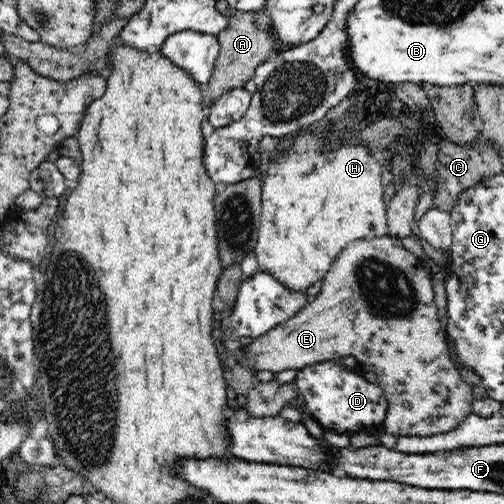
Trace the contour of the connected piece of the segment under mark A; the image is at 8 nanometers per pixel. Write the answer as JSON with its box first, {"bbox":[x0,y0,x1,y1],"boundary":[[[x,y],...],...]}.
{"bbox":[202,12,278,110],"boundary":[[[236,12],[227,18],[226,28],[223,28],[215,37],[219,40],[219,55],[215,60],[215,68],[210,82],[202,86],[202,106],[207,110],[217,98],[229,90],[244,87],[252,79],[256,68],[269,60],[277,51],[278,40],[270,31],[261,30],[256,25],[257,13]]]}

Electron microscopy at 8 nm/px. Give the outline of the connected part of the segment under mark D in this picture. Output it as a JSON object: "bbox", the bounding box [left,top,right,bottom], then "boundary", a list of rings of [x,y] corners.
{"bbox":[294,361,388,434],"boundary":[[[324,361],[299,371],[294,381],[297,391],[304,396],[307,413],[324,430],[352,434],[382,428],[388,410],[384,391],[350,367],[344,367],[338,361]]]}

